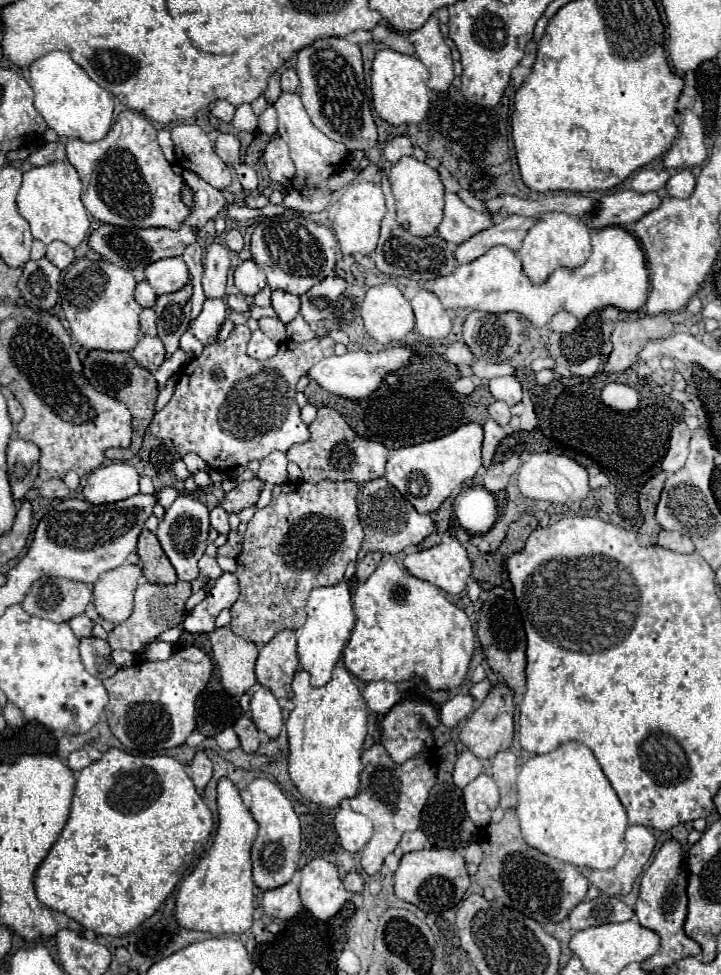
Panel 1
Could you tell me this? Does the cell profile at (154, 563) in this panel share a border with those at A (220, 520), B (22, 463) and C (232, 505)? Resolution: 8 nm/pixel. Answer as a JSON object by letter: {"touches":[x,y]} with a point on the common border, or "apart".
{"A":"apart","B":"apart","C":"apart"}

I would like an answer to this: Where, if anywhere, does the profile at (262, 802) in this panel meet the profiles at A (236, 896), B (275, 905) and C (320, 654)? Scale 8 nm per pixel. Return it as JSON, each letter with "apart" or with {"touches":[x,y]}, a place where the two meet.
{"A":{"touches":[252,844]},"B":{"touches":[277,887]},"C":"apart"}

